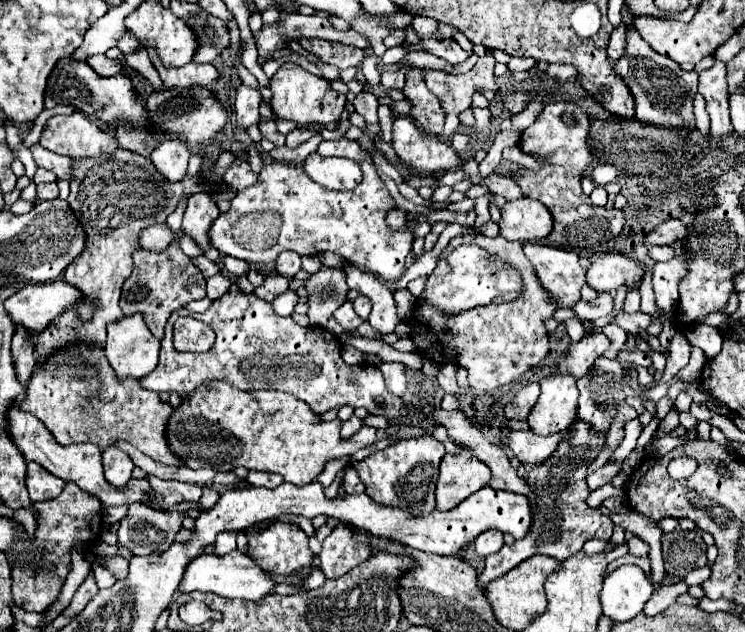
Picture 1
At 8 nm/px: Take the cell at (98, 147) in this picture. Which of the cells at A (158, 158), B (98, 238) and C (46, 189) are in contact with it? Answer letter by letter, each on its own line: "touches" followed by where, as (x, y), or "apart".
A: apart
B: touches (95, 156)
C: apart

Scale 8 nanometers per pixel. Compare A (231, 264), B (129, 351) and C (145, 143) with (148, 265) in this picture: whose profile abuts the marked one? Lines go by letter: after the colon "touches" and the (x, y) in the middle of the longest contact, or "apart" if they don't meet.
A: apart
B: touches (145, 323)
C: apart

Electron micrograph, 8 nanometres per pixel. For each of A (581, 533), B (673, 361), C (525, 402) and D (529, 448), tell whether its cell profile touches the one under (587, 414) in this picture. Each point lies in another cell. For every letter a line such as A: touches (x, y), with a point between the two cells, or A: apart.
A: touches (590, 427)
B: apart
C: apart
D: apart

